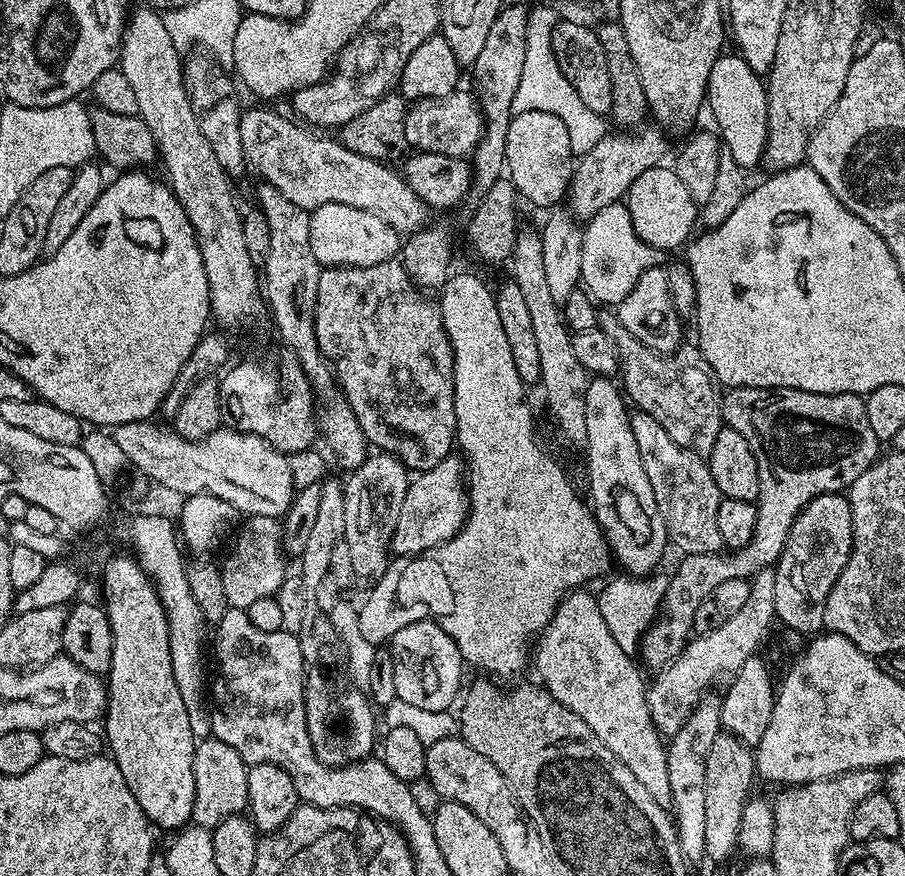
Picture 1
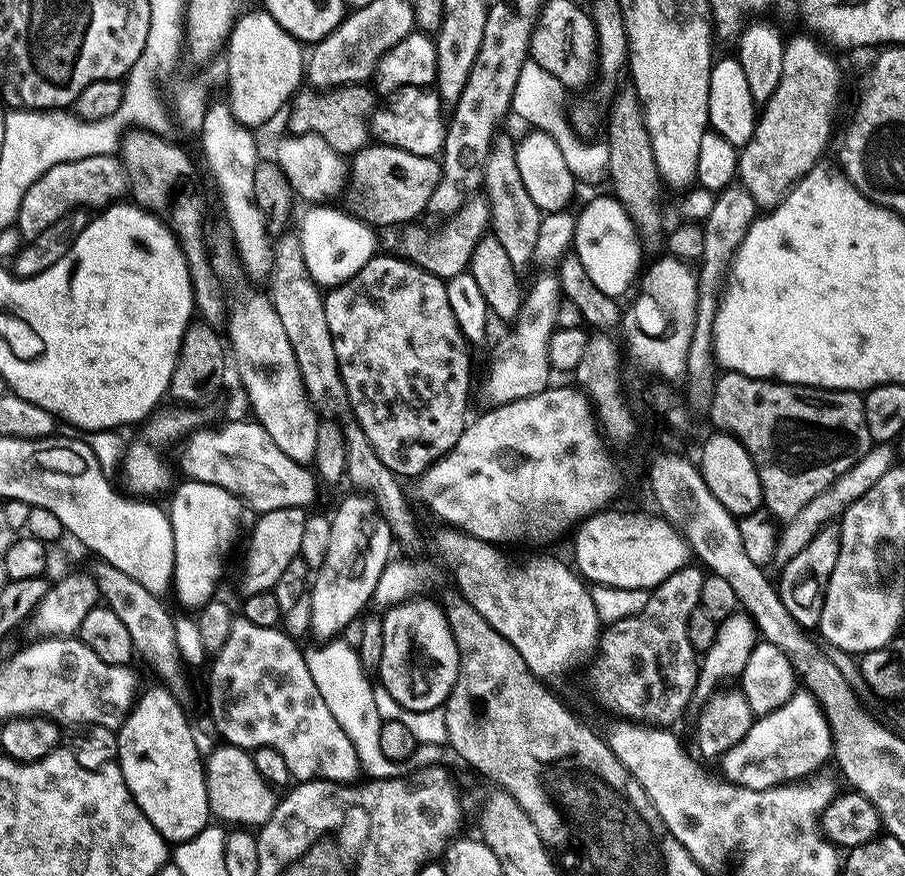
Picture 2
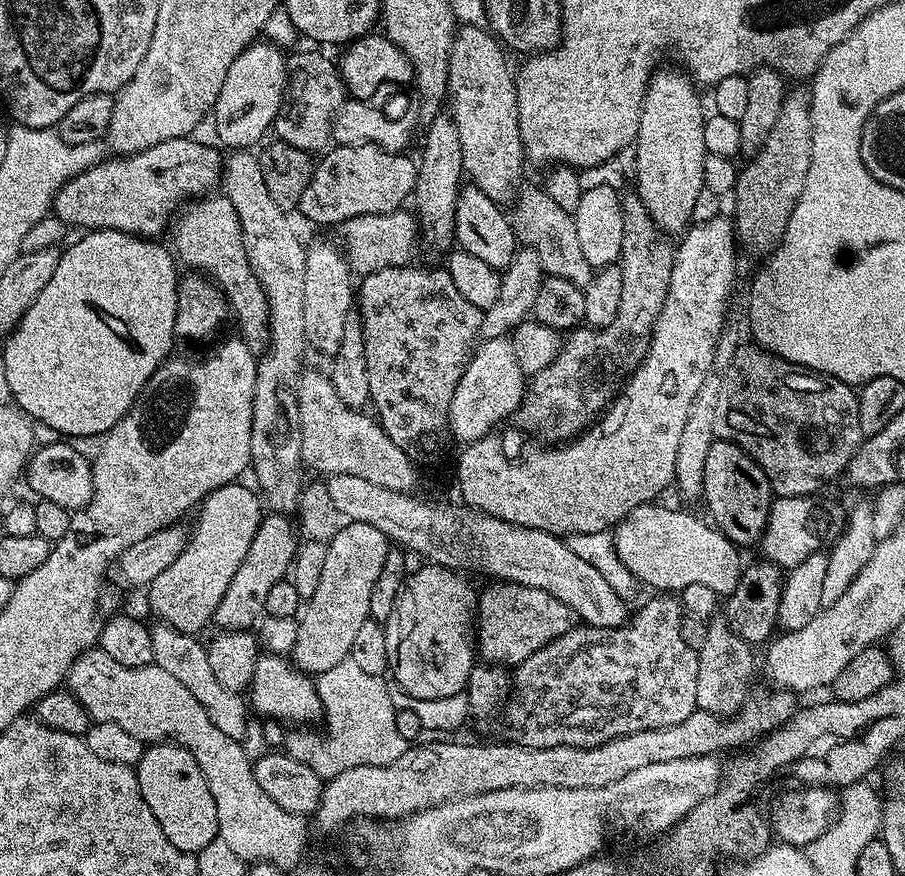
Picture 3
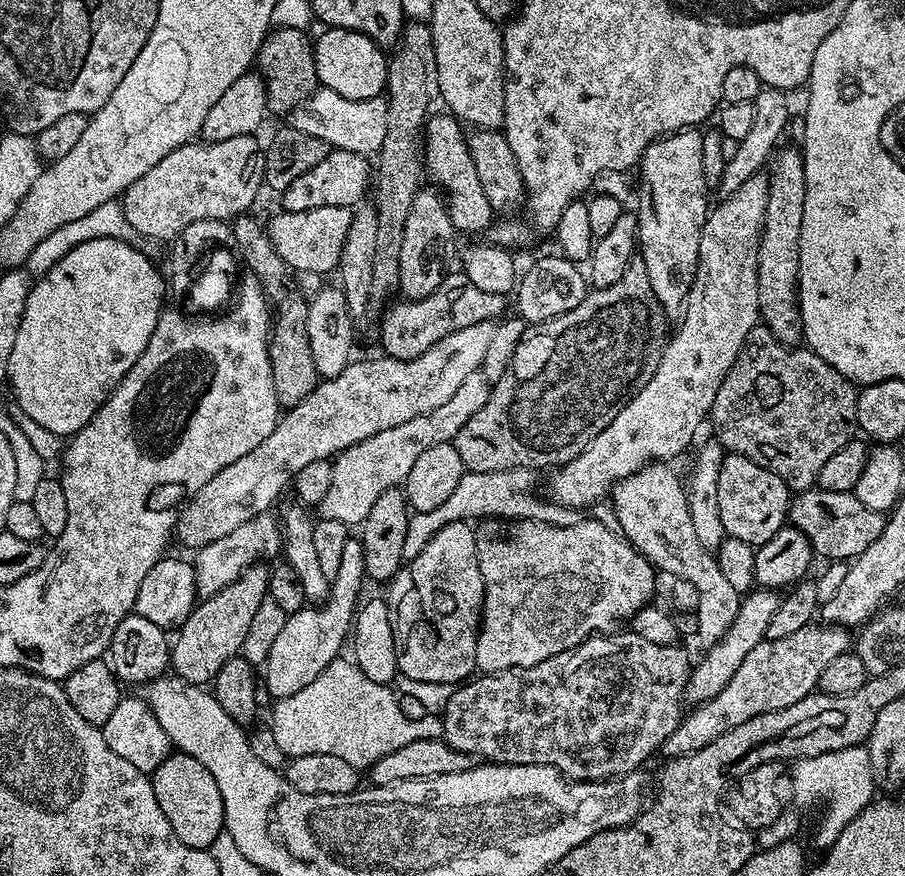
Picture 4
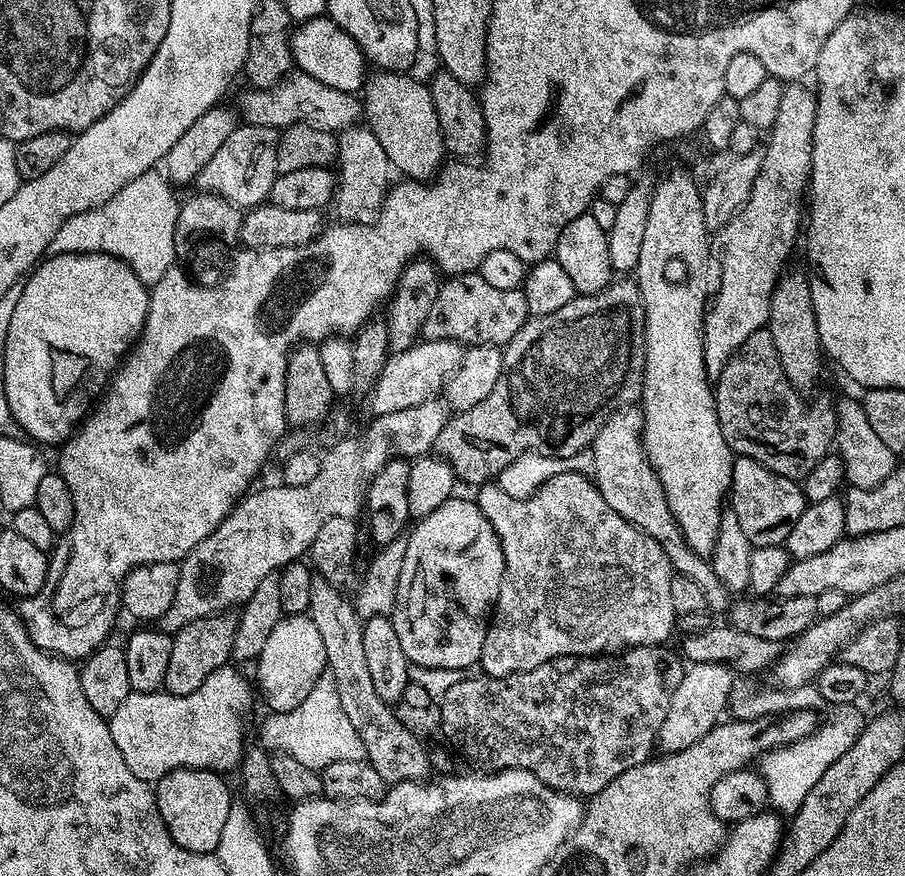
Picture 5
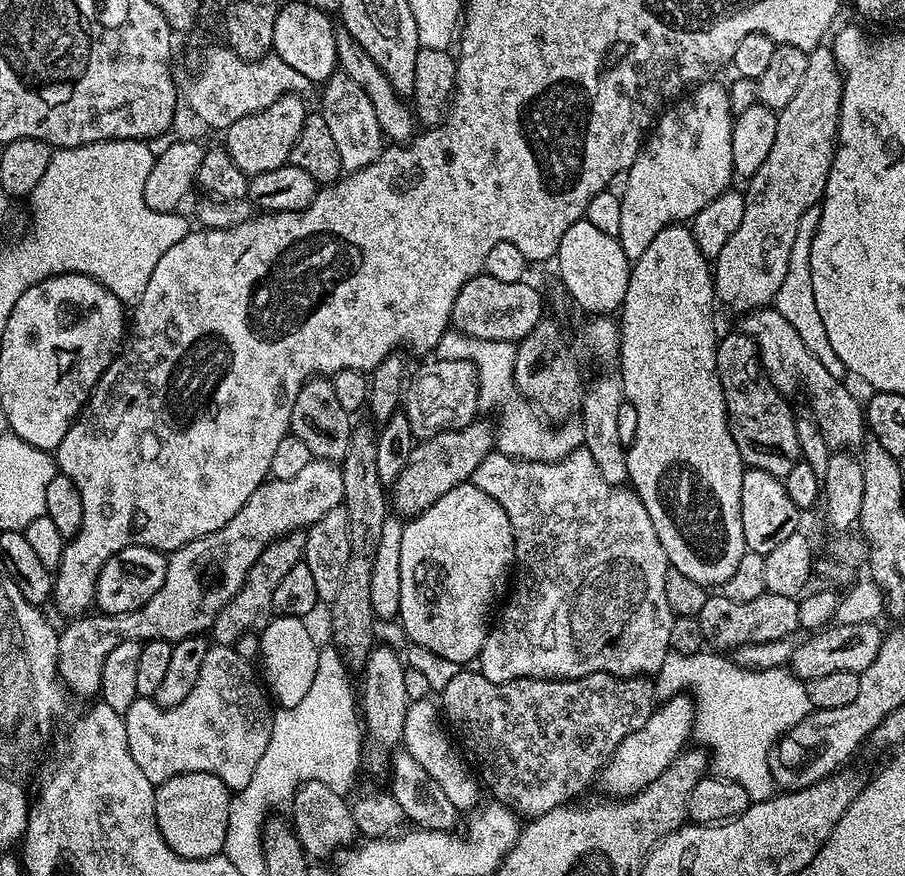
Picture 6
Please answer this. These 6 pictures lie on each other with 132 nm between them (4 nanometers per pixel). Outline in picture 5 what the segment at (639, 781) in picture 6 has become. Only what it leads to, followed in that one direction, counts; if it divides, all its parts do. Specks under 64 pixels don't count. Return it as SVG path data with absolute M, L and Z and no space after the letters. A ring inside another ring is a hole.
M688 664L685 667L682 682L678 682L674 698L670 698L670 710L666 710L666 719L656 735L661 753L686 750L686 746L698 742L698 738L710 734L712 727L721 723L723 712L730 704L732 679L734 673L727 664Z

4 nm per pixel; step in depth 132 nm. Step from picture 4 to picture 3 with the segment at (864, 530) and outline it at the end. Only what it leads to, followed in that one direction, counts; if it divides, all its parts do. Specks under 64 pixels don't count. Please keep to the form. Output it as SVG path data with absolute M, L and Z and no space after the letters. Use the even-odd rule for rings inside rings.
M823 495L814 496L776 496L772 501L772 509L764 527L764 535L760 537L759 547L764 547L763 557L777 564L781 570L791 570L798 566L810 554L827 549L836 543L844 532L846 523L846 508L835 504L832 500L823 500Z

